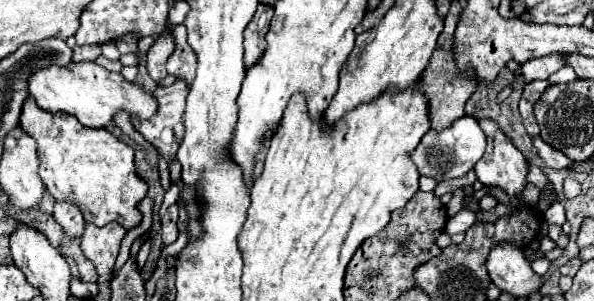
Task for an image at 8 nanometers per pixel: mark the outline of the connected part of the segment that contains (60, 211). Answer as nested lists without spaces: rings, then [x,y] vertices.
[[[56,201],[53,209],[53,218],[67,233],[73,233],[73,237],[81,237],[83,227],[85,227],[85,219],[81,215],[81,211],[77,209],[75,203],[65,201]]]

